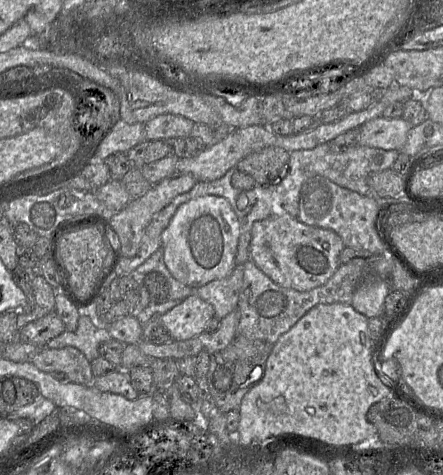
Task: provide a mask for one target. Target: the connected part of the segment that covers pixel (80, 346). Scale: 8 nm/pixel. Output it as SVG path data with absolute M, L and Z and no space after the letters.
M81 313L76 330L65 330L48 341L46 347L55 349L66 346L75 347L91 362L99 357L100 345L109 339L111 336L107 325L99 324L98 320L89 317L86 313Z

